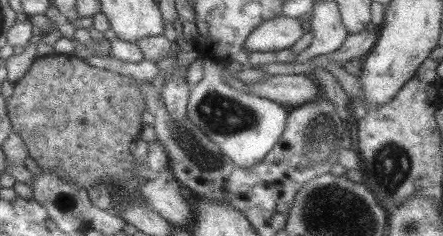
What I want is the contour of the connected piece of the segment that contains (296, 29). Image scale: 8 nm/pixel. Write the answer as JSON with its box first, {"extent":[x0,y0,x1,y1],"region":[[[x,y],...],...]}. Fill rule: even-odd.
{"extent":[245,16,304,52],"region":[[[277,16],[257,26],[245,40],[246,51],[274,52],[290,48],[304,35],[302,23],[289,16]]]}

